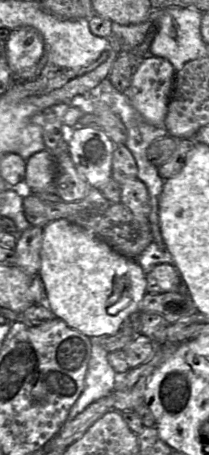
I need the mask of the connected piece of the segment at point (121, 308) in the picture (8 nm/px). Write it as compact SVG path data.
M58 219L43 227L38 276L45 287L47 307L89 338L115 334L123 321L138 311L147 293L145 275L136 259L120 254L77 224Z

